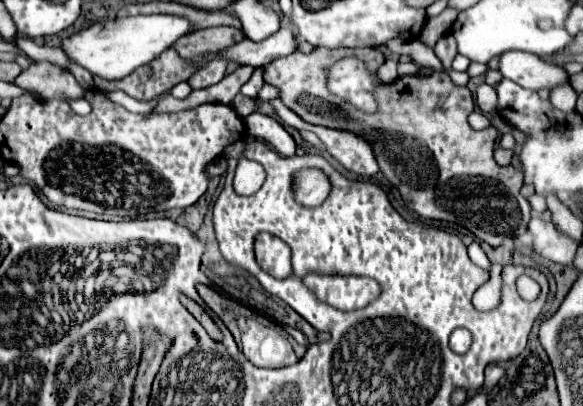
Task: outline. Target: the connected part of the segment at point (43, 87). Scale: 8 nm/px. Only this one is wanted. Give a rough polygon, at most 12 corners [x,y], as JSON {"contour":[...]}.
{"contour":[[30,64],[16,78],[26,90],[76,100],[86,92],[68,70]]}

